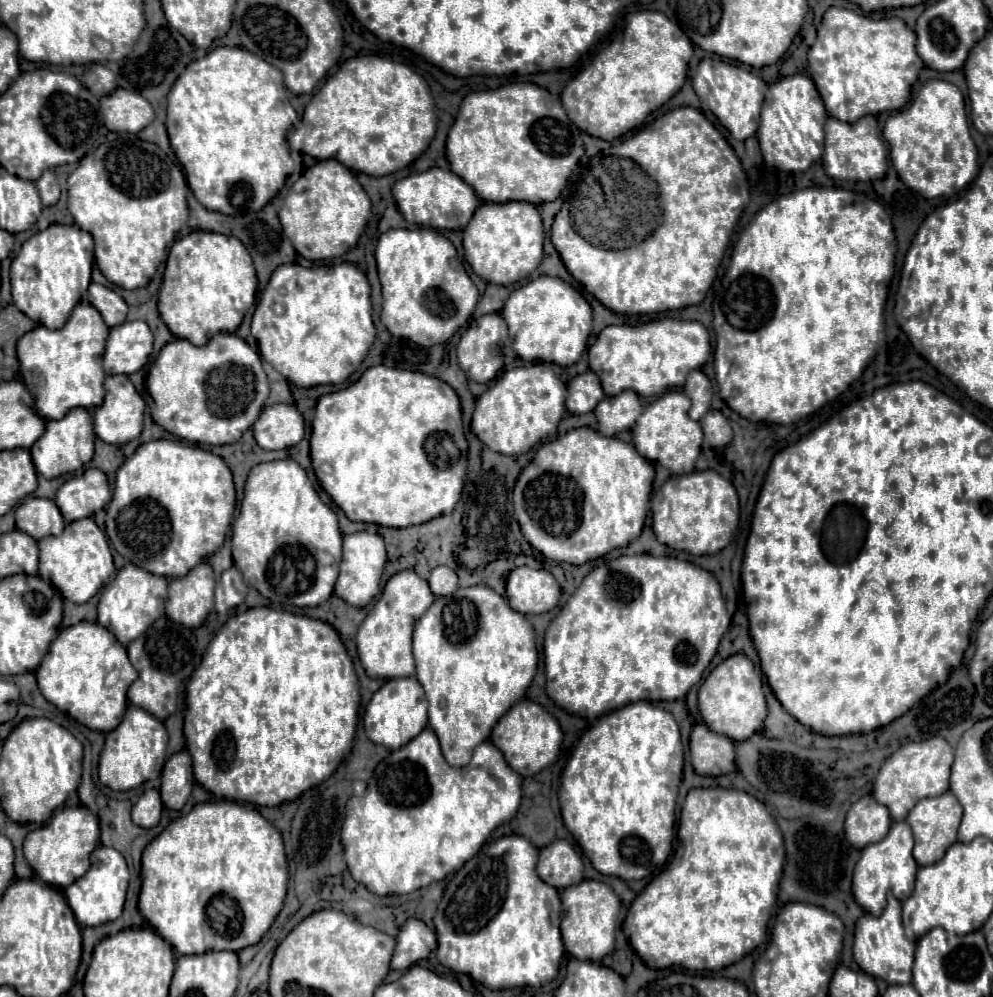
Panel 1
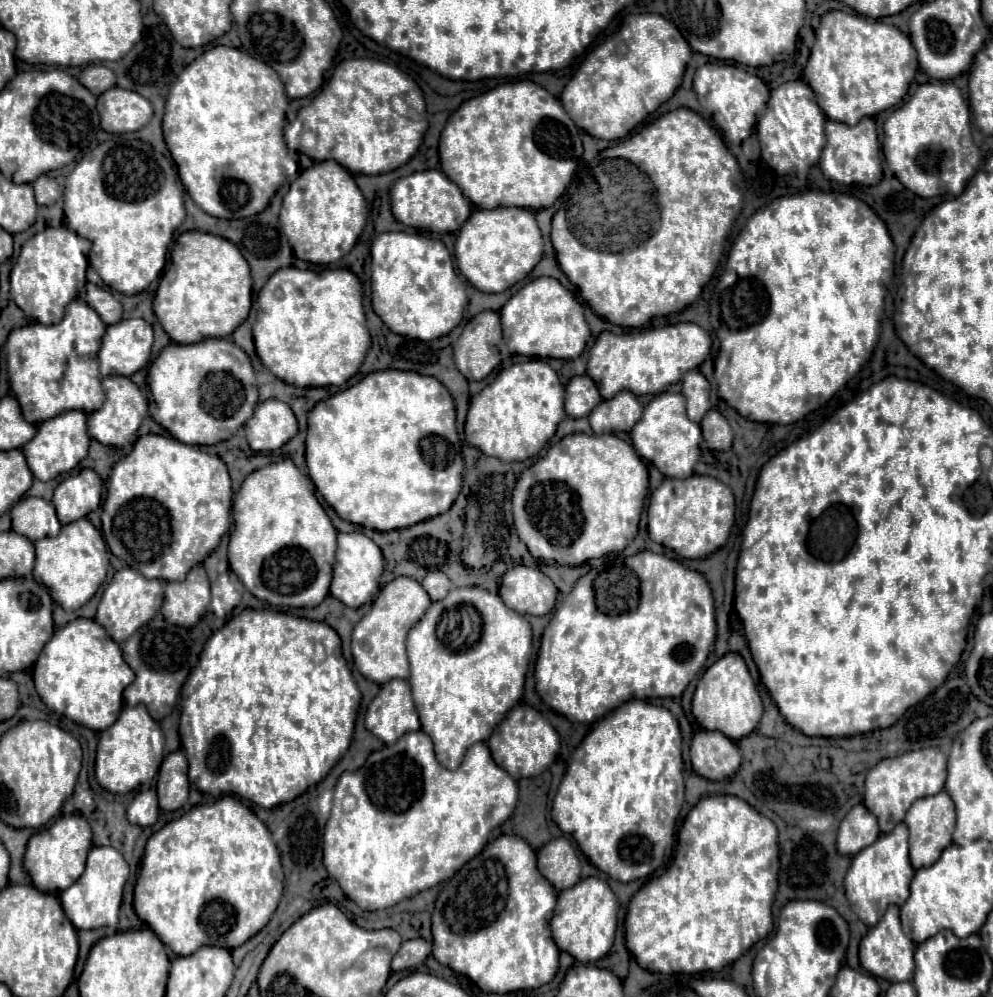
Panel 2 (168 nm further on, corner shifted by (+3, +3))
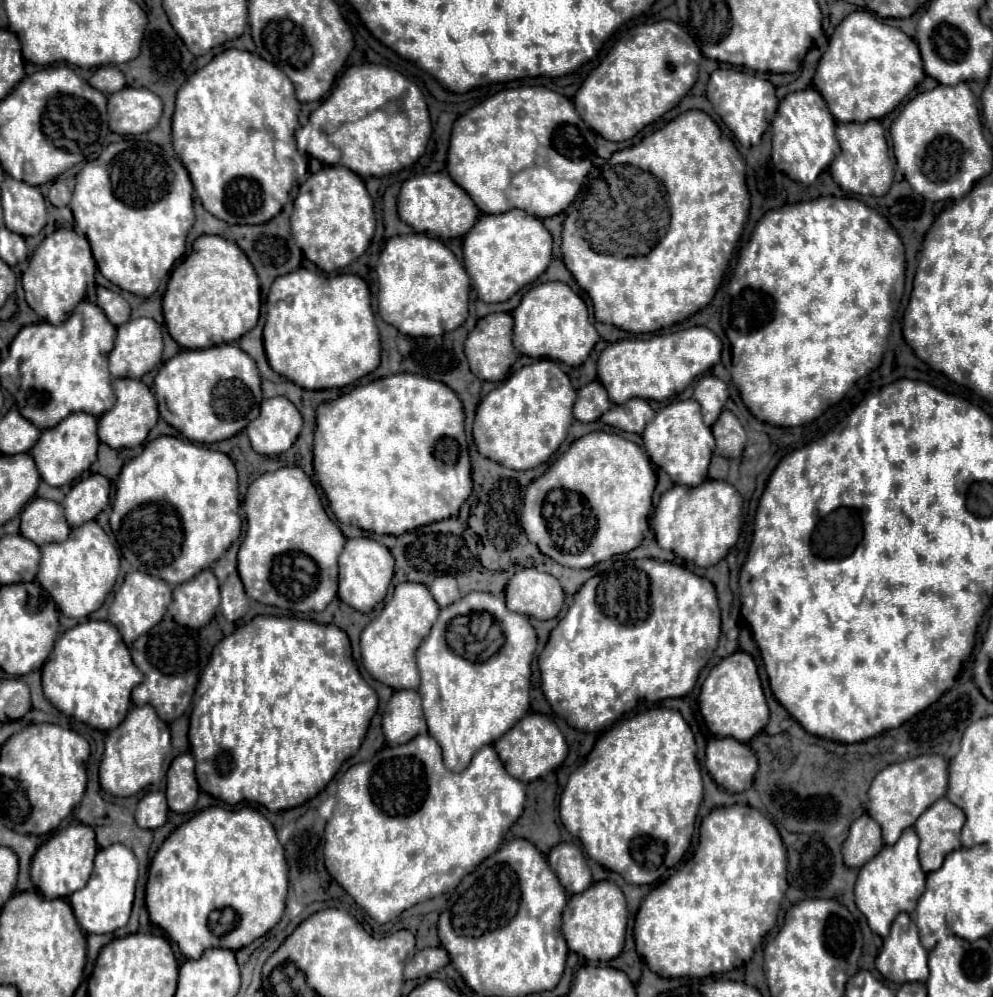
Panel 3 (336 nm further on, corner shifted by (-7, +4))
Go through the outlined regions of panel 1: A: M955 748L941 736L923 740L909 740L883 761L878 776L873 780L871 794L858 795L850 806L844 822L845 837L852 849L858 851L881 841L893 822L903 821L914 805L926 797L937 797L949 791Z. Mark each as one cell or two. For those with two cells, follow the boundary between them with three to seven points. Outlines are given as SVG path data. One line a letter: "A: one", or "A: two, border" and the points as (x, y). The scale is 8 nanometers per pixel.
A: two, border (870, 794), (889, 810), (889, 815), (893, 821)

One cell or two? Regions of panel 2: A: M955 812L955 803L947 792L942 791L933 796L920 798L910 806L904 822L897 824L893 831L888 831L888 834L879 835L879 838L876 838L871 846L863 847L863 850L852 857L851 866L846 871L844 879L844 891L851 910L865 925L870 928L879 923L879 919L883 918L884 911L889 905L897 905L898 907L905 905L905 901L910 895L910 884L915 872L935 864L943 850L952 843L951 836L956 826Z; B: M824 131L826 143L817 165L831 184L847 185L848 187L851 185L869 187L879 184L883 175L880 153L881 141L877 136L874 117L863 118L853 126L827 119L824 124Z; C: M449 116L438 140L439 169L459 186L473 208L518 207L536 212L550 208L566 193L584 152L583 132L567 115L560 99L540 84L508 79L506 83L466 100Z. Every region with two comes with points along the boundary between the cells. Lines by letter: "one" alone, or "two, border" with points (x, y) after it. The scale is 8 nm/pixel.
A: two, border (904, 822), (908, 830), (908, 858), (910, 864), (916, 870)
B: one
C: one

